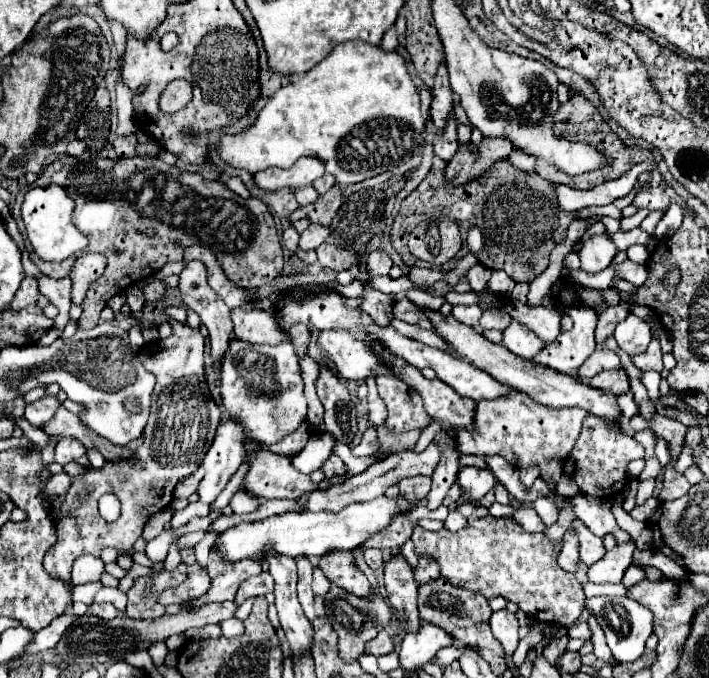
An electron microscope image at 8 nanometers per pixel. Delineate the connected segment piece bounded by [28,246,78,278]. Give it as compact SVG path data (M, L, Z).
M28 246L28 254L30 254L30 260L32 260L46 276L50 276L50 278L66 278L66 276L70 276L72 264L78 260L78 256L70 256L70 258L66 258L66 260L60 262L60 264L48 264L48 262L42 262L42 260L30 250L30 246Z

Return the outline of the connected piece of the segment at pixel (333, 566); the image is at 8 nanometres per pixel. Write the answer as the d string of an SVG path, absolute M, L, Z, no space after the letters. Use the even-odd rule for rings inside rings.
M332 550L324 554L318 562L318 568L324 572L324 576L340 586L342 590L358 596L358 598L368 598L370 596L370 584L366 576L358 570L354 564L354 556L348 550Z

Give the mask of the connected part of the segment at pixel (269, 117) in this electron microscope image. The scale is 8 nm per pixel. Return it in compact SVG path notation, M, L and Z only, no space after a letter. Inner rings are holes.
M344 42L312 70L292 78L288 86L280 88L260 110L252 126L238 134L220 134L216 150L228 166L248 170L250 174L270 166L290 168L300 156L314 156L324 162L326 172L336 178L336 184L348 186L388 170L392 172L398 164L410 160L414 148L426 144L426 140L420 98L404 58L398 52L384 52L380 46L370 46L366 42Z

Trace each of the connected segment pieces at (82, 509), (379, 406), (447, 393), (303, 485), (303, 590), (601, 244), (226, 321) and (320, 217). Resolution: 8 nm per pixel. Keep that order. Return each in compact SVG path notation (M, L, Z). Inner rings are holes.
M169 319L168 322L172 327L172 335L160 342L152 342L151 344L156 345L148 348L148 352L151 354L142 362L144 368L156 376L150 420L144 428L144 444L134 452L134 458L130 458L130 462L106 462L106 466L102 470L88 468L88 472L84 476L74 478L70 490L64 496L64 504L62 504L62 506L66 506L66 514L62 514L62 518L58 518L58 522L56 522L58 540L44 556L44 570L56 580L70 582L72 562L80 554L99 557L104 548L114 548L118 552L130 550L132 544L136 542L136 538L142 534L148 518L152 514L164 510L170 504L174 486L200 466L202 458L206 456L206 450L210 448L210 444L214 440L222 412L216 406L216 402L212 400L206 380L204 380L205 337L200 334L199 328L190 328L175 319ZM110 492L116 494L122 504L122 512L116 522L106 522L98 512L98 498L104 494L110 494Z
M370 378L370 382L366 382L366 384L368 384L368 422L370 422L370 426L378 428L386 420L386 406L376 392L374 378Z
M382 350L382 354L394 366L394 370L398 370L396 378L408 382L412 388L418 390L418 394L422 394L426 412L434 420L448 422L450 426L470 424L470 418L474 414L474 400L462 398L460 394L456 394L456 390L450 390L450 386L438 378L434 380L424 378L418 368L410 366L398 356L392 356L388 350Z
M258 450L244 458L248 472L242 486L260 498L298 498L304 492L316 490L310 476L294 470L286 456Z
M296 558L298 564L298 598L304 608L304 614L310 622L314 622L314 594L312 594L312 564L306 558Z
M594 236L578 252L580 270L584 270L588 274L596 274L610 266L614 254L616 254L616 248L608 236Z
M190 262L182 272L180 272L180 286L178 286L184 304L194 310L200 318L202 324L208 328L208 336L210 336L210 358L214 364L214 370L220 370L222 358L230 348L230 342L234 338L234 324L230 318L230 308L222 302L222 298L208 286L206 282L206 268L202 266L202 262Z
M334 186L330 192L326 192L324 196L318 198L318 202L314 206L308 206L308 212L304 208L298 208L292 212L292 222L300 220L300 218L308 218L310 222L316 222L320 226L330 226L336 210L342 204L342 196L340 196L340 188Z

